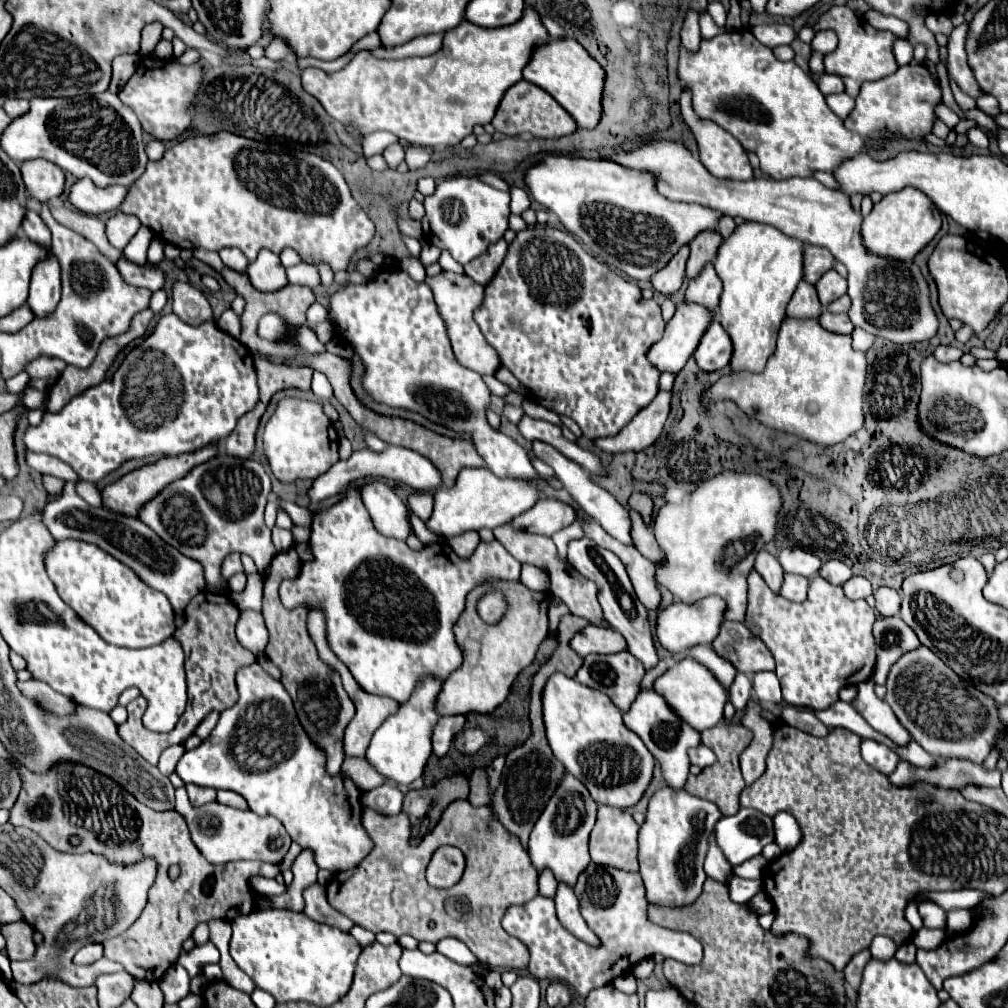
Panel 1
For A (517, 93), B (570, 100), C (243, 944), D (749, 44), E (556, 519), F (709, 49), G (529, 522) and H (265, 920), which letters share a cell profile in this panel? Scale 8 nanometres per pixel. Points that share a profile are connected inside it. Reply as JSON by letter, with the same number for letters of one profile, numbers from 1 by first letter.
{"A":1,"B":2,"C":3,"D":4,"E":5,"F":4,"G":5,"H":3}

